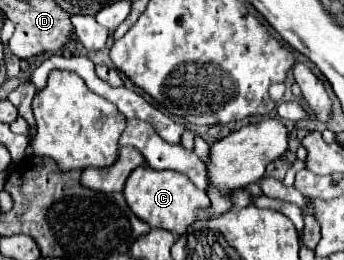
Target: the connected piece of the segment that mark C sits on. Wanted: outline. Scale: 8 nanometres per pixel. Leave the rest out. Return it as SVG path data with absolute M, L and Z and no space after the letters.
M139 166L131 172L131 176L125 182L125 200L129 208L151 228L163 228L175 234L183 234L187 226L191 226L197 220L197 212L207 210L211 206L207 192L193 186L193 182L183 176L175 174L173 170L151 170L149 166Z

